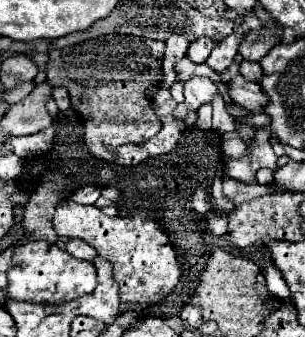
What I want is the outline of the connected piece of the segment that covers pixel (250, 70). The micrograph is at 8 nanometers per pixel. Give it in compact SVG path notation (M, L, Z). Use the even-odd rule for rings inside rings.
M241 62L239 72L245 80L253 80L253 82L261 82L263 78L263 68L257 62Z

